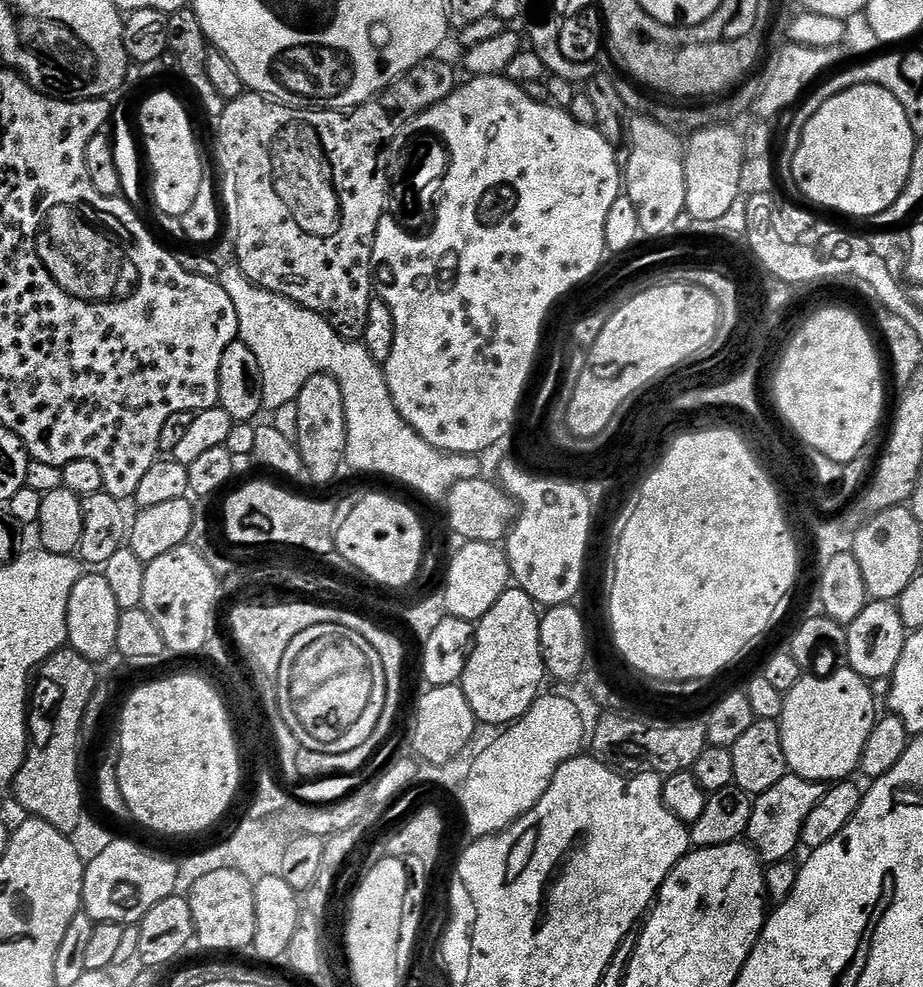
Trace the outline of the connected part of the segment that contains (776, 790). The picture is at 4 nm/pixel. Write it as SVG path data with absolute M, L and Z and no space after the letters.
M789 774L782 777L774 786L770 786L770 790L755 797L746 840L751 847L755 848L756 855L765 865L787 860L793 855L791 852L795 848L801 847L802 826L810 810L814 810L814 806L822 802L825 791L825 785L821 781L807 780L801 776Z

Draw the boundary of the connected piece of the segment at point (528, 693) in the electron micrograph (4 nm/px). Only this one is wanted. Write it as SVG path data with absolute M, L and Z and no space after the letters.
M509 586L490 606L490 610L475 625L474 643L468 653L468 661L458 681L460 688L466 694L466 702L470 702L470 710L474 710L477 721L484 724L500 724L507 726L521 720L530 710L530 706L541 695L540 688L546 681L546 669L544 667L544 655L540 645L540 617L541 609L536 601L530 598L520 588Z

